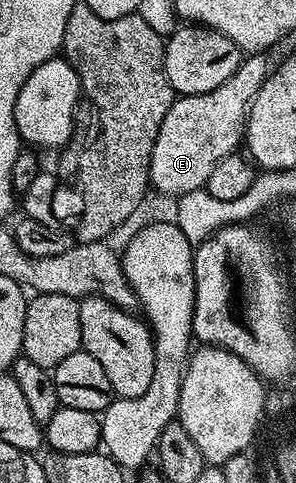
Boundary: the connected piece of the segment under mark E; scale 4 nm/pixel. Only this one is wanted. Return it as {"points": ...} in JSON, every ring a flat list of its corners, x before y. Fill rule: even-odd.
{"points":[[262,54,247,55,232,78,220,82,216,90,175,99,168,114,164,114,164,122,160,122,156,146,152,146,150,188,153,191,177,198,206,187,208,174,212,174,220,161,237,149,234,148,237,144,239,147,243,143,250,107,268,75,266,58]]}

